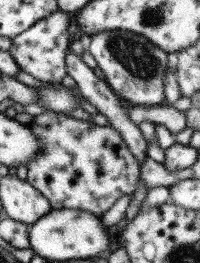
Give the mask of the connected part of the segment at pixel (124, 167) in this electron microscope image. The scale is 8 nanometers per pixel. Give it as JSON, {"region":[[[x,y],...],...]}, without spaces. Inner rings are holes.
{"region":[[[50,110],[34,115],[28,128],[36,136],[40,151],[26,163],[25,181],[46,198],[52,209],[71,209],[100,217],[120,196],[133,194],[140,178],[140,168],[116,129],[99,127]]]}

